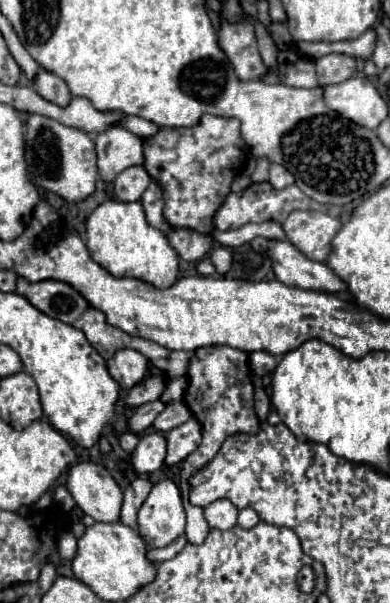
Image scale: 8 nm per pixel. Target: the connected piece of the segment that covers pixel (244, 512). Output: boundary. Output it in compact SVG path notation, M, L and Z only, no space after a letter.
M241 509L239 511L239 521L237 521L237 525L241 527L241 529L253 529L255 525L259 523L259 515L253 511L253 509Z

